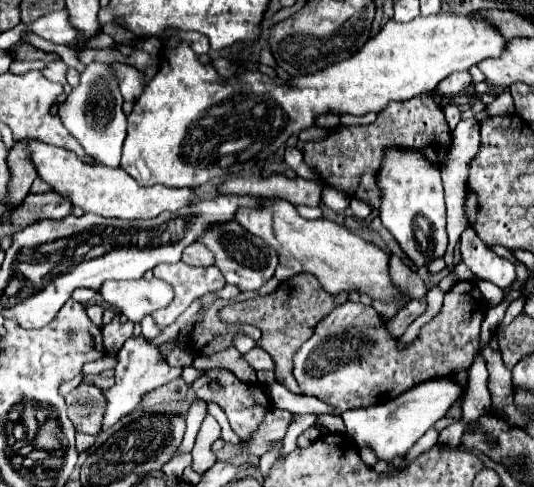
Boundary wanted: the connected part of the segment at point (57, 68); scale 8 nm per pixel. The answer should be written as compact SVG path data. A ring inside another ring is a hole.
M62 60L60 62L52 62L52 82L66 84L66 70L68 70L68 66Z

